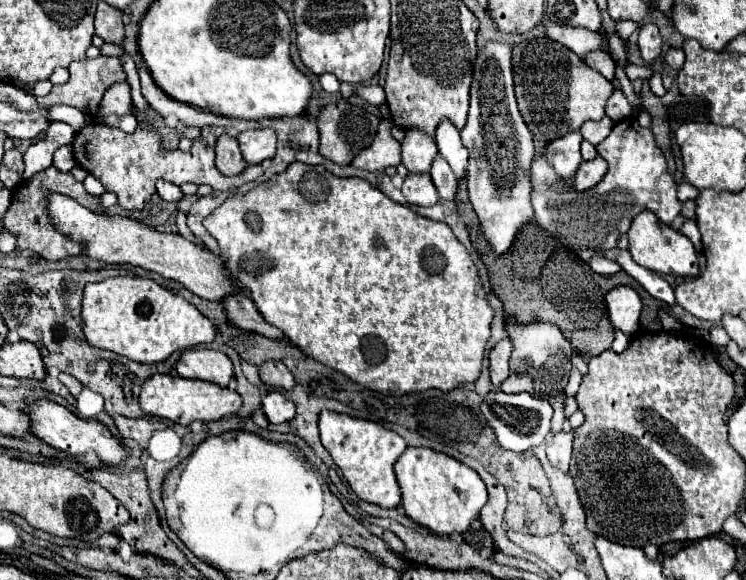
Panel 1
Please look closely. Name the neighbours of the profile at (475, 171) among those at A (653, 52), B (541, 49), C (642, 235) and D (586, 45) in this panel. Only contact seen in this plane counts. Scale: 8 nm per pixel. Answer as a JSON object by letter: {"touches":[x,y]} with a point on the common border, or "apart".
{"A":"apart","B":{"touches":[515,96]},"C":"apart","D":"apart"}

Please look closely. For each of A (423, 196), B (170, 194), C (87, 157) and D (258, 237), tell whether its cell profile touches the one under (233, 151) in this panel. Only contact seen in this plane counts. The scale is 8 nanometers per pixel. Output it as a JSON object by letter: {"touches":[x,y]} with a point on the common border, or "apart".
{"A":"apart","B":"apart","C":{"touches":[223,173]},"D":"apart"}

